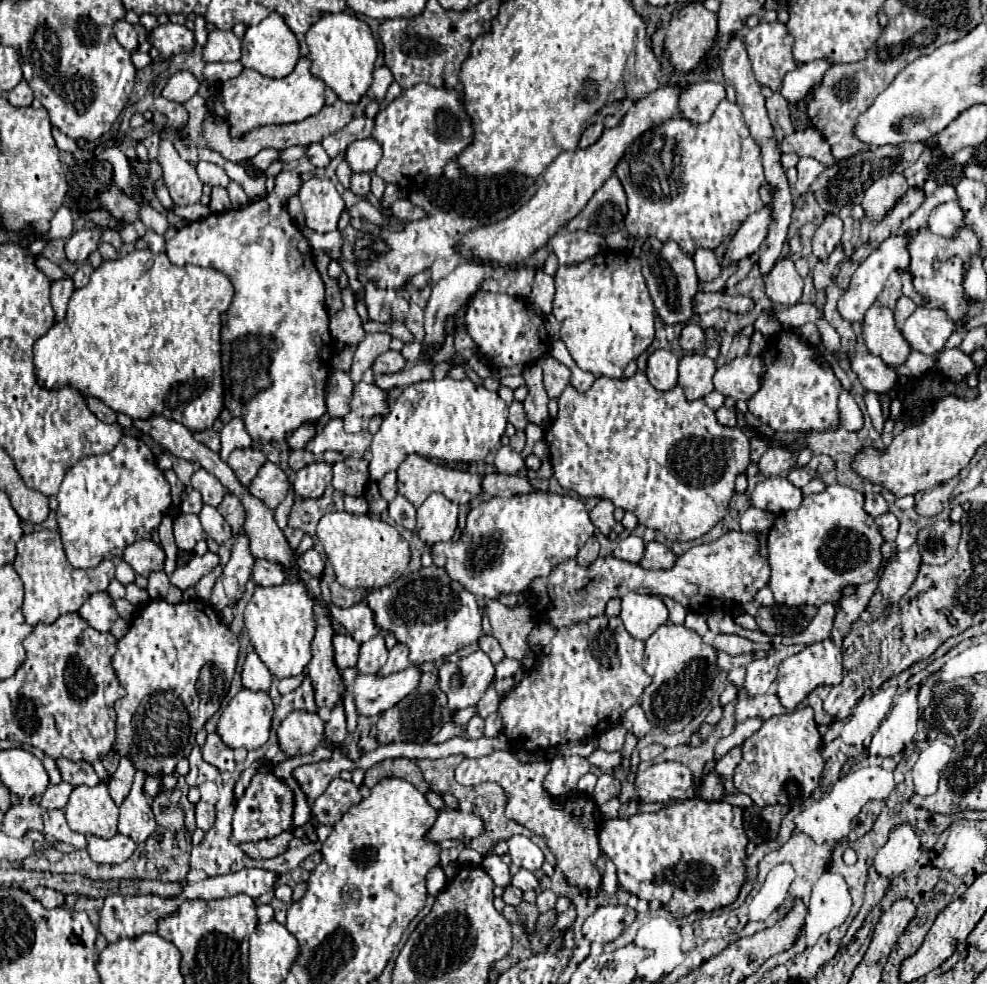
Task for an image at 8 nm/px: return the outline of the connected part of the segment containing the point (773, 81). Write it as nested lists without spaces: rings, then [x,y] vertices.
[[[777,20],[775,22],[763,22],[763,24],[747,30],[745,36],[743,36],[743,42],[745,42],[745,50],[749,54],[749,60],[751,60],[757,82],[761,86],[771,88],[773,92],[781,90],[783,78],[785,78],[787,72],[803,66],[799,60],[793,58],[793,36],[791,36],[791,32],[787,30],[785,24],[781,24]]]

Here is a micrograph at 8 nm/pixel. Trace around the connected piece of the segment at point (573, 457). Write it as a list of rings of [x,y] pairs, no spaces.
[[[635,372],[625,380],[601,376],[583,394],[569,384],[557,402],[557,418],[549,422],[543,438],[549,446],[555,478],[565,490],[575,490],[583,498],[609,500],[633,512],[639,524],[659,530],[677,542],[701,538],[727,514],[735,478],[749,464],[749,438],[741,428],[721,426],[703,400],[689,402],[681,386],[659,392],[643,372]]]

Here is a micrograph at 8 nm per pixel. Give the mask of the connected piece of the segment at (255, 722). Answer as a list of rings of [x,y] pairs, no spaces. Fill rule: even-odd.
[[[239,690],[237,696],[227,704],[223,714],[217,722],[217,734],[223,738],[223,742],[229,748],[247,748],[255,750],[263,746],[269,740],[271,732],[271,720],[273,720],[273,702],[267,692],[253,692],[253,690]]]

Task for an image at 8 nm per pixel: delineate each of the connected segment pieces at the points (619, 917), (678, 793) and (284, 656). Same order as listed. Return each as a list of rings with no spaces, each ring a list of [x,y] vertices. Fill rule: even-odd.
[[[601,906],[583,922],[583,936],[597,944],[613,942],[627,926],[631,926],[635,916],[637,912],[629,906]]]
[[[659,762],[637,774],[635,790],[643,802],[671,802],[695,796],[693,772],[681,762]]]
[[[283,582],[281,586],[271,588],[257,586],[245,608],[245,630],[255,652],[273,676],[287,678],[301,674],[311,660],[309,644],[315,632],[311,594],[299,582]]]

